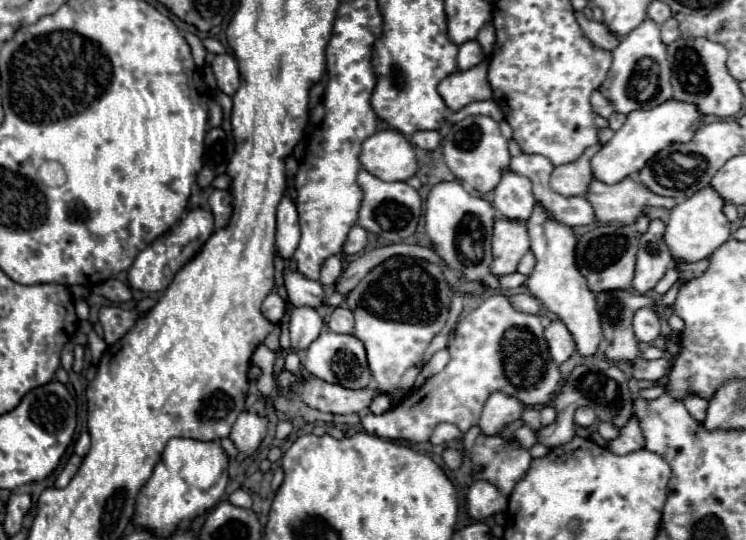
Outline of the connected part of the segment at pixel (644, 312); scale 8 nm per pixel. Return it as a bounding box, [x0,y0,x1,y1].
[633,308,661,344]

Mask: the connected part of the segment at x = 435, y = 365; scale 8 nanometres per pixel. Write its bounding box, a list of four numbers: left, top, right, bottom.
[415,348,449,388]

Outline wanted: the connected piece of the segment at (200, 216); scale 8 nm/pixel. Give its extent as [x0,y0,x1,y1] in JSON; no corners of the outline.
[127,208,215,292]

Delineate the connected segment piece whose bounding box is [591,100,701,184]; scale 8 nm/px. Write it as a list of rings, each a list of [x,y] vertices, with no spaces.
[[[669,100],[653,110],[637,110],[627,114],[625,124],[613,134],[613,138],[601,146],[601,150],[591,158],[591,172],[593,178],[605,182],[605,184],[617,184],[625,180],[627,176],[633,176],[641,172],[641,168],[663,148],[669,144],[689,142],[699,128],[701,114],[693,104]]]

